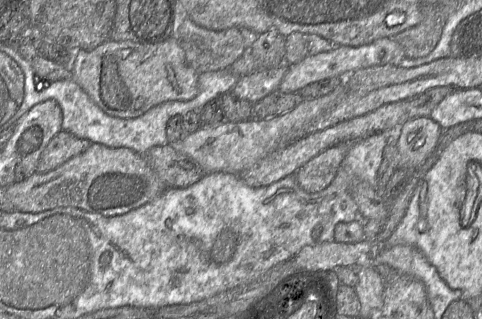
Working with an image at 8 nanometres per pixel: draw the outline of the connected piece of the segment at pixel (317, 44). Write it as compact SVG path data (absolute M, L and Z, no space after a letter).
M295 32L286 36L285 40L285 63L287 66L298 63L308 56L335 48L335 45L329 40L310 33Z

